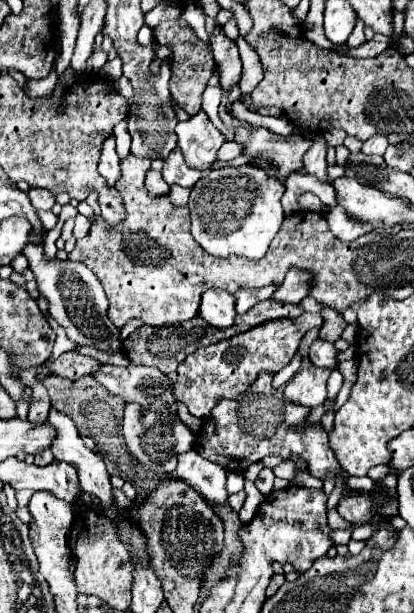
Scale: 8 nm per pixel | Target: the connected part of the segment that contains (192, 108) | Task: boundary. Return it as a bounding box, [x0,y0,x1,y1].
[154,18,216,116]

